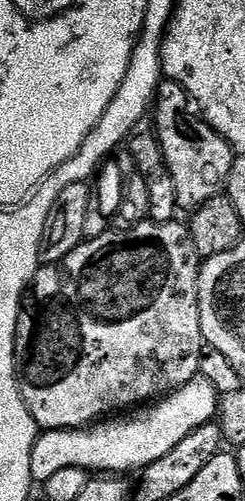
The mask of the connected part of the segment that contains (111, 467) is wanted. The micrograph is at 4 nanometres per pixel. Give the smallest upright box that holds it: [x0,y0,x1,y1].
[32,375,219,483]

